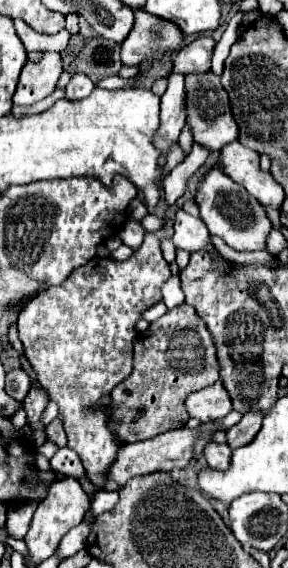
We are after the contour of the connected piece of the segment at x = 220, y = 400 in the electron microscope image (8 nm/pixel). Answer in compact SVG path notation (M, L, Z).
M218 381L206 389L190 393L186 399L186 411L190 417L198 419L200 423L206 423L228 415L232 411L232 403L224 385Z

